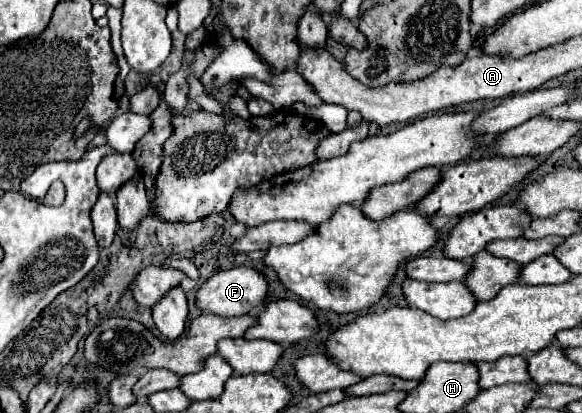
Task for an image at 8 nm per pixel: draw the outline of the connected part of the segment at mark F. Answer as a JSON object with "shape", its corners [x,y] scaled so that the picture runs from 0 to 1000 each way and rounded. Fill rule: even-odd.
{"shape":[[[407,644],[387,659],[373,659],[345,692],[345,702],[338,707],[338,746],[376,765],[418,765],[435,755],[442,741],[455,731],[459,702],[462,702],[462,683],[448,659],[442,659],[438,649]]]}

